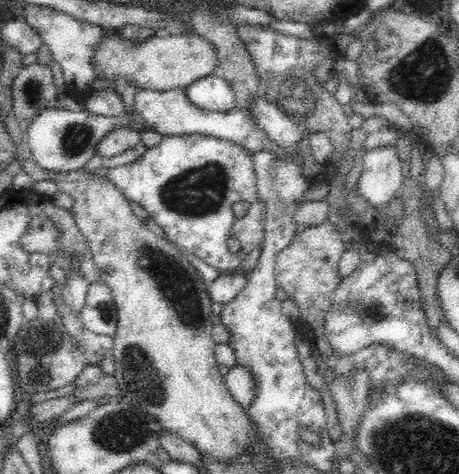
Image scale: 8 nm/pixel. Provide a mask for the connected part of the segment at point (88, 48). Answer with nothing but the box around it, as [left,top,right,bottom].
[18,2,106,105]

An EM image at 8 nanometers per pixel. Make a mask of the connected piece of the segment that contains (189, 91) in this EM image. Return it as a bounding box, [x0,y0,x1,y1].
[185,75,236,111]

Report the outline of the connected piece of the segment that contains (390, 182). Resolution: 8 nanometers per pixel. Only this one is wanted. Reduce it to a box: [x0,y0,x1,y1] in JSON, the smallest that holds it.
[357,146,402,212]

